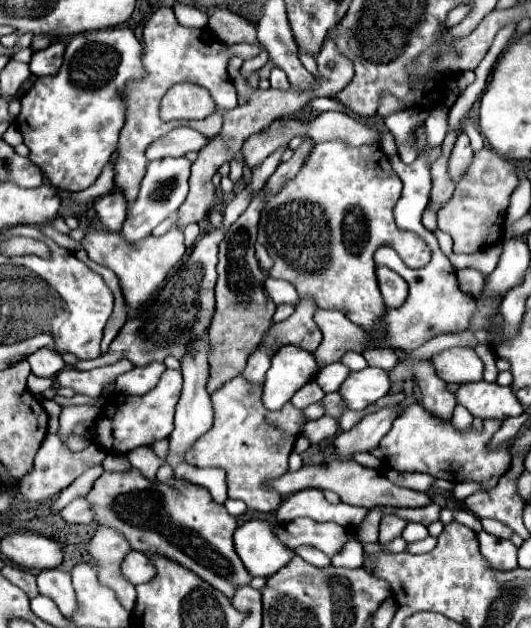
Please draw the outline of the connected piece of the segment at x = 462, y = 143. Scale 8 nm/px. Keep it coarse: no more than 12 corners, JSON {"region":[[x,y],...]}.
{"region":[[459,133],[449,157],[447,173],[453,185],[469,169],[473,151],[465,133]]}

